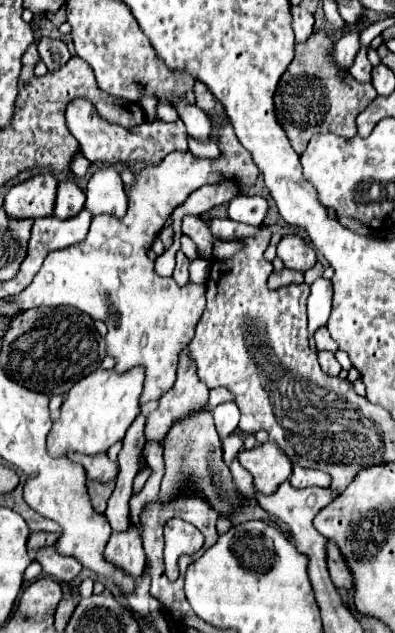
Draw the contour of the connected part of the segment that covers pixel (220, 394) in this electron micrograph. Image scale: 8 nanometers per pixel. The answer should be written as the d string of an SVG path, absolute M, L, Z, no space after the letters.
M216 387L216 389L210 389L210 409L214 409L216 405L224 403L224 401L232 401L232 393L224 387Z

